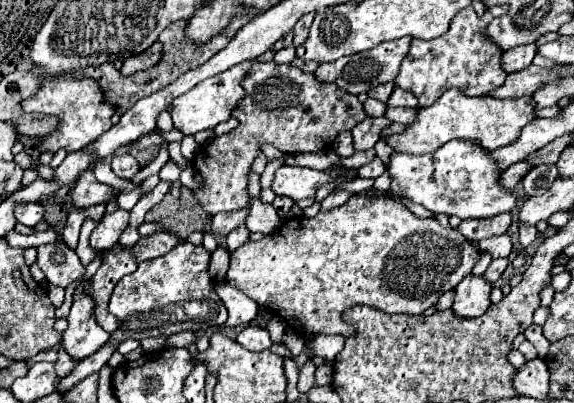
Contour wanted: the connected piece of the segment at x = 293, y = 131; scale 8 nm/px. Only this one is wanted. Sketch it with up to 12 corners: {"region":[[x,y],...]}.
{"region":[[255,62],[239,126],[199,148],[211,216],[249,204],[263,142],[319,152],[365,118],[357,96]]}

